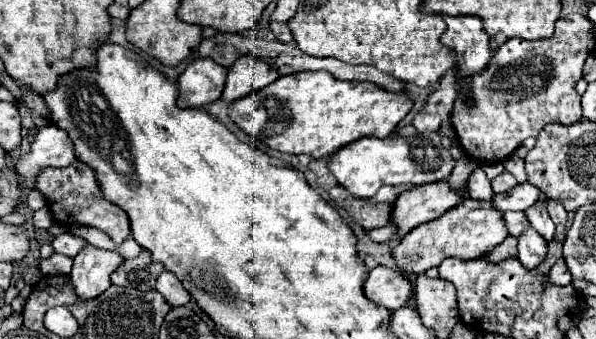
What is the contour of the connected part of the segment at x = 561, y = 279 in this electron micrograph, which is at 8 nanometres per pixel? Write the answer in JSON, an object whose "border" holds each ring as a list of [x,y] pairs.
{"border":[[[562,257],[552,265],[552,269],[550,269],[550,281],[554,285],[568,285],[572,281],[570,271],[566,269],[566,261],[562,261]]]}

